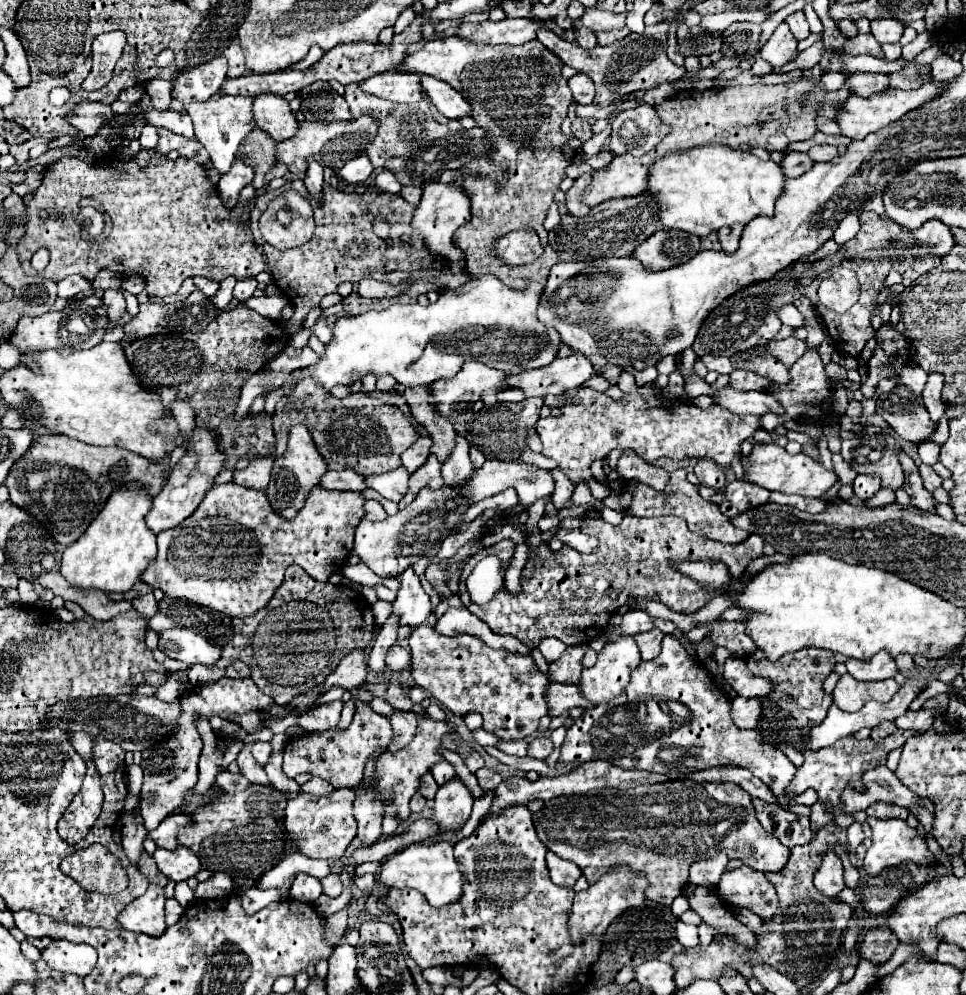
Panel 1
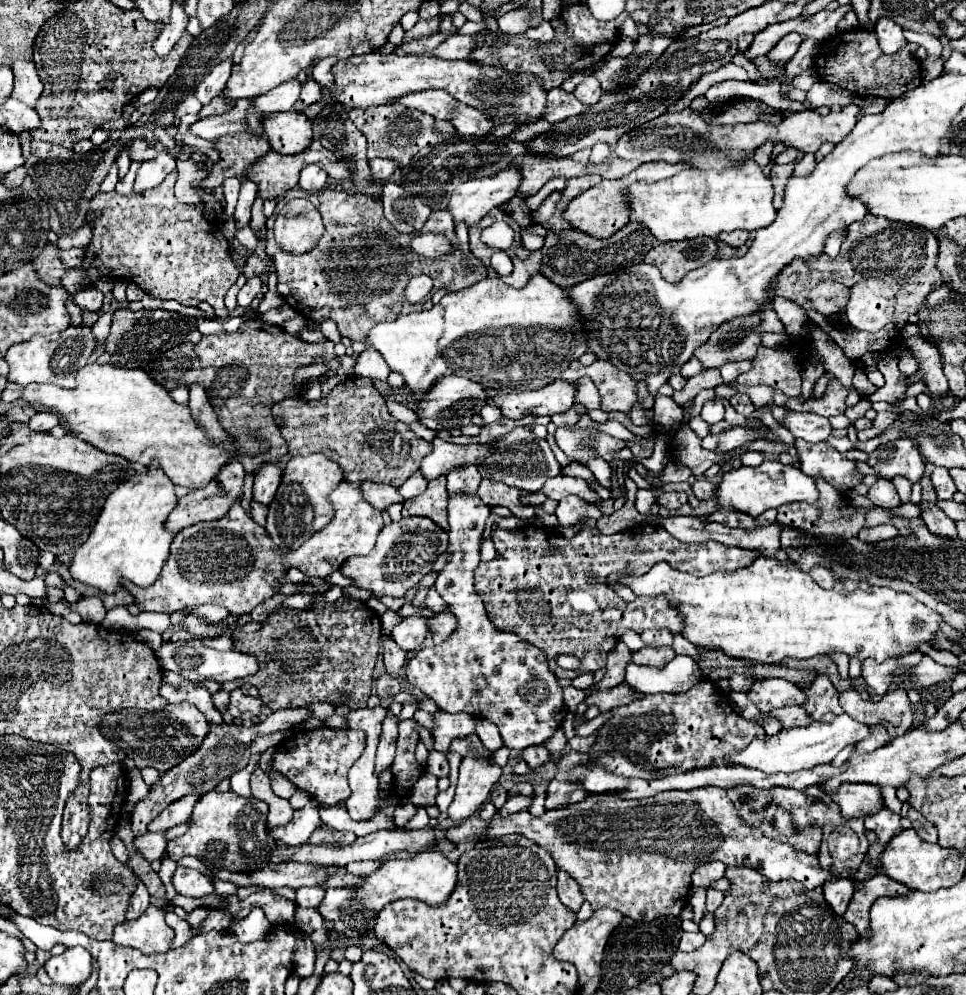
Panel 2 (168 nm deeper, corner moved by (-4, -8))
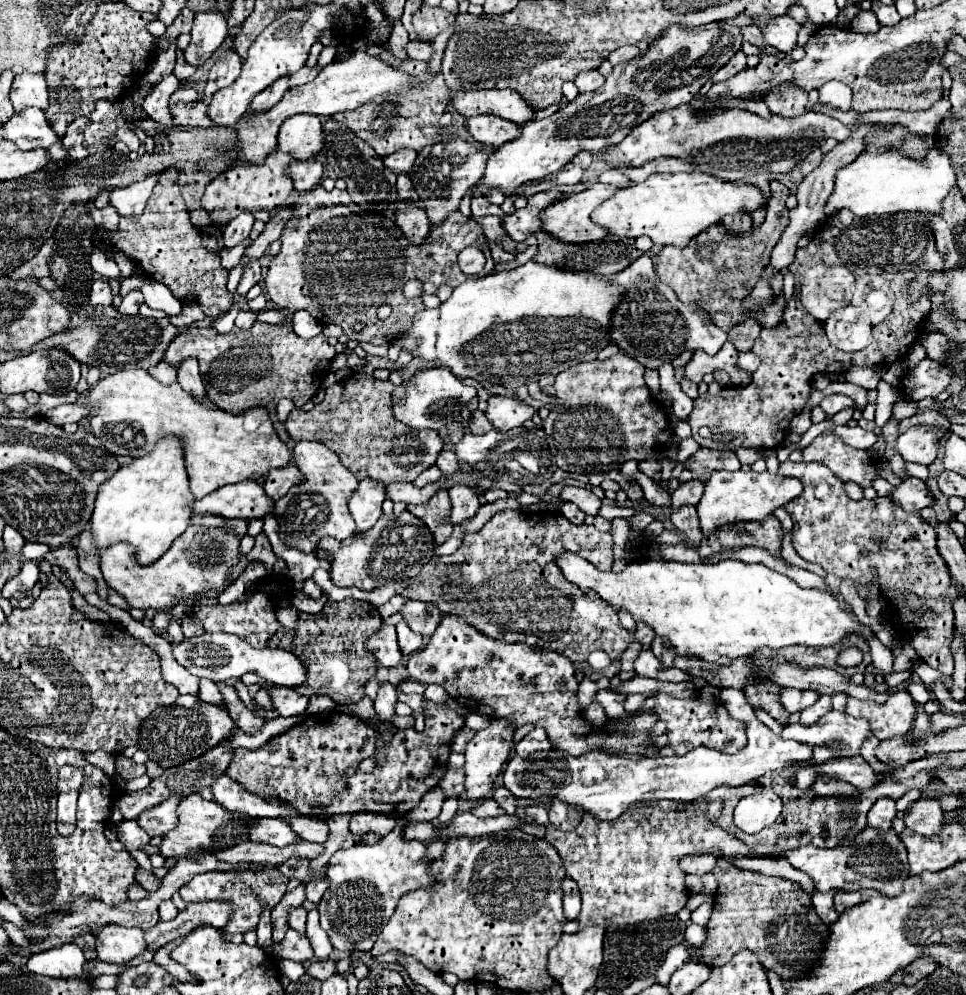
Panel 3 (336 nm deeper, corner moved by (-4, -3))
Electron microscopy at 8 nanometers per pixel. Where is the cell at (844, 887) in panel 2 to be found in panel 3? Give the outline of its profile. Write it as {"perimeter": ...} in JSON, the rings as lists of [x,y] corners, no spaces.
{"perimeter":[[[830,890],[830,892],[814,892],[812,894],[812,902],[814,902],[814,908],[818,910],[818,916],[822,918],[822,922],[826,924],[832,924],[838,920],[838,914],[834,910],[834,896],[836,896],[838,890]]]}

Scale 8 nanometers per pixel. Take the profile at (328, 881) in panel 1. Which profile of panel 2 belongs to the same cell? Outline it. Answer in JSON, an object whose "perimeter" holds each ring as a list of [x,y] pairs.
{"perimeter":[[[424,851],[410,859],[390,859],[380,863],[376,871],[364,877],[364,883],[358,887],[338,887],[326,889],[326,897],[322,899],[318,911],[324,919],[332,921],[332,931],[344,935],[348,939],[362,939],[368,931],[374,929],[378,909],[386,903],[394,903],[396,899],[412,897],[420,899],[428,905],[444,903],[456,885],[456,865],[448,861],[440,851]]]}

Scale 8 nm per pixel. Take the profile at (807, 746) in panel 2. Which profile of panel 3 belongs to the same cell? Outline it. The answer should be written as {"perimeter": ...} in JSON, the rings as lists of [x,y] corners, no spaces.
{"perimeter":[[[724,688],[720,694],[726,710],[732,718],[738,718],[748,724],[748,744],[736,754],[724,754],[706,746],[694,748],[684,756],[658,756],[632,762],[624,756],[608,752],[586,752],[578,758],[562,752],[550,750],[546,754],[534,754],[530,758],[514,756],[504,770],[504,786],[518,798],[530,798],[534,804],[548,804],[554,798],[560,798],[566,804],[576,804],[582,810],[592,812],[598,818],[614,820],[618,818],[628,804],[638,800],[694,800],[704,796],[716,786],[742,786],[762,774],[798,766],[812,760],[814,748],[796,740],[784,740],[774,734],[768,726],[756,720],[752,706],[748,704],[742,690]]]}

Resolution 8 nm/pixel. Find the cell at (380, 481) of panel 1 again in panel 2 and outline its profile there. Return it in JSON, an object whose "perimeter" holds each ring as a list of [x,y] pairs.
{"perimeter":[[[416,471],[414,475],[410,475],[404,481],[404,485],[398,487],[398,491],[404,499],[412,499],[412,497],[418,497],[422,491],[426,491],[426,485],[428,485],[428,479],[424,479],[424,475],[420,475],[420,471]]]}

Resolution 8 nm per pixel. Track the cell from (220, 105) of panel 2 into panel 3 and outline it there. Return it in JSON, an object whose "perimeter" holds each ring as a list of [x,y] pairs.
{"perimeter":[[[182,102],[172,106],[172,118],[174,124],[180,126],[200,126],[200,128],[210,128],[212,120],[208,116],[208,106],[204,102],[198,102],[194,106],[184,106]]]}

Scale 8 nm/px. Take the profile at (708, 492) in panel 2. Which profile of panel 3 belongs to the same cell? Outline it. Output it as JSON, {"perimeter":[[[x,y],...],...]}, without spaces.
{"perimeter":[[[688,480],[682,482],[674,492],[672,492],[672,506],[682,506],[682,504],[698,504],[702,498],[704,482],[702,480]]]}

